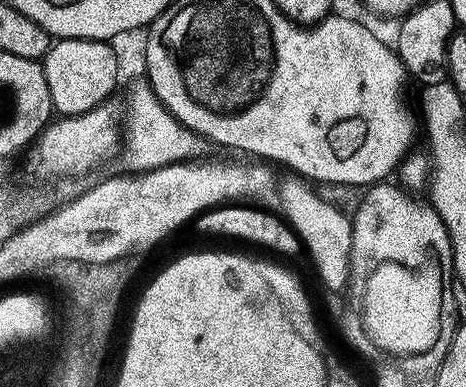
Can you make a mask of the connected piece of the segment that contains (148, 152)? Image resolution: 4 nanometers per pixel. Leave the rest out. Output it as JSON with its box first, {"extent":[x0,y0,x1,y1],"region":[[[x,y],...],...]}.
{"extent":[122,81,205,171],"region":[[[133,81],[130,87],[128,114],[126,110],[122,118],[122,155],[129,171],[154,170],[176,162],[196,160],[204,154],[205,143],[161,104],[147,81]]]}

